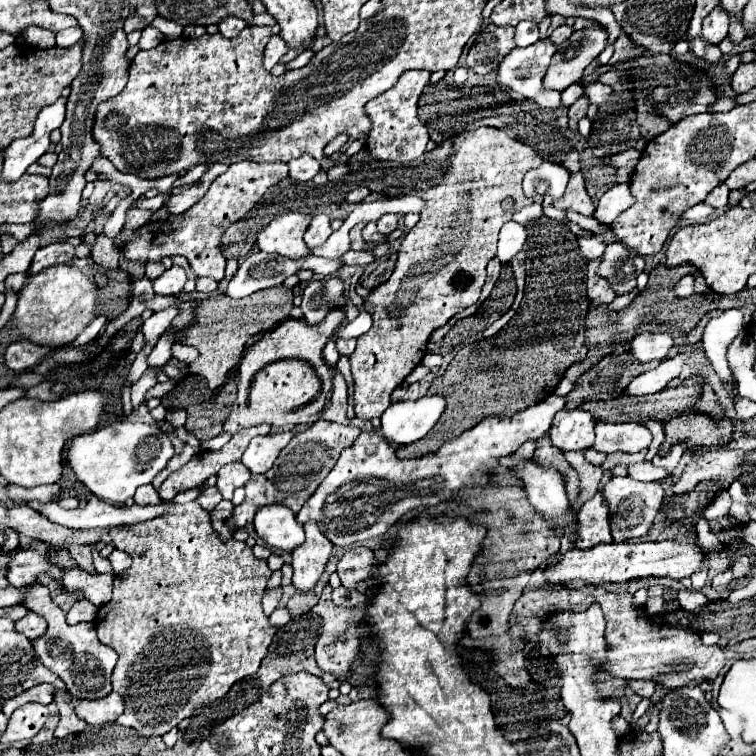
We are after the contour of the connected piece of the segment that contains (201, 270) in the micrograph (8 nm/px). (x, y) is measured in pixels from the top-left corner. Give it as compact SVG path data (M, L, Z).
M236 162L224 174L220 174L210 190L198 200L182 222L148 222L140 230L136 230L124 244L124 254L128 260L142 260L142 262L160 262L164 257L184 256L190 262L190 268L196 276L208 276L214 280L224 278L226 258L220 252L220 236L222 232L236 220L244 218L250 208L254 208L264 192L278 184L282 178L288 176L288 166L282 162L260 164L260 162Z

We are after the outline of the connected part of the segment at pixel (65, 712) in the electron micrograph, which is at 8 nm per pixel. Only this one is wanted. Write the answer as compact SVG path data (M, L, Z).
M56 696L54 700L56 700L58 712L60 712L60 724L58 724L56 730L54 730L54 736L56 736L56 738L64 738L64 736L68 736L68 734L82 732L82 730L88 726L82 718L78 718L78 714L74 712L74 706L72 706L72 704L66 704L60 696Z

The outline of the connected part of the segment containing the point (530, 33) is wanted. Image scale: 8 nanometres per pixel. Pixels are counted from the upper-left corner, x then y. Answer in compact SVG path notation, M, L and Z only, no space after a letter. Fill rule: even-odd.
M530 20L520 22L516 26L516 34L514 36L516 36L514 40L516 40L518 46L530 46L530 44L534 44L538 40L538 24L534 24Z

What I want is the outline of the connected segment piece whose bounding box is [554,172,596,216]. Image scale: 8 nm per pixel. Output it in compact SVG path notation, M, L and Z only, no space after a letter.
M580 172L570 176L566 194L558 202L554 202L554 206L560 208L560 210L574 210L574 212L580 212L584 216L592 216L594 214L596 204L588 196L586 186L584 186L584 178L582 178Z

